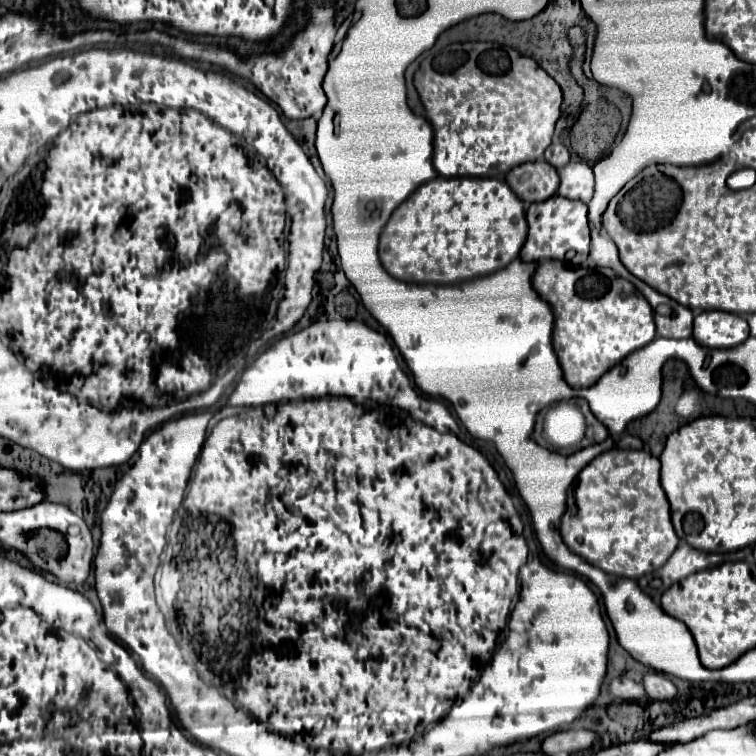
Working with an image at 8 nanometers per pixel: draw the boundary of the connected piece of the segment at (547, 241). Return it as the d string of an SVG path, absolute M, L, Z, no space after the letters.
M550 197L542 203L534 203L526 211L528 221L528 239L520 251L520 259L534 263L542 259L558 259L562 261L568 249L578 253L578 261L582 263L588 257L590 247L590 229L588 229L588 207L582 201L570 201L566 197Z

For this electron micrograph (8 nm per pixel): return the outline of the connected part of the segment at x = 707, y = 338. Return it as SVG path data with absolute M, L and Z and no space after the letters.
M702 311L694 317L694 341L702 347L736 347L748 339L744 317L726 311Z

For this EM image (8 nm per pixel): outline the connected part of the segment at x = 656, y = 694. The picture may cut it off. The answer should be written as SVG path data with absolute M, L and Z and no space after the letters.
M648 673L644 679L642 679L642 685L644 685L644 691L648 697L652 699L658 699L658 701L664 701L664 699L672 699L676 695L676 687L672 681L668 681L664 675L660 673Z

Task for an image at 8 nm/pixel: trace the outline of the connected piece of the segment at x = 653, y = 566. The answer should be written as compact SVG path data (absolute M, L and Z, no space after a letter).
M614 447L594 457L574 479L574 485L570 485L568 509L562 515L560 535L572 553L590 561L590 565L596 565L604 573L640 579L642 575L660 569L678 547L668 509L668 499L660 487L660 461L646 451L624 451Z

